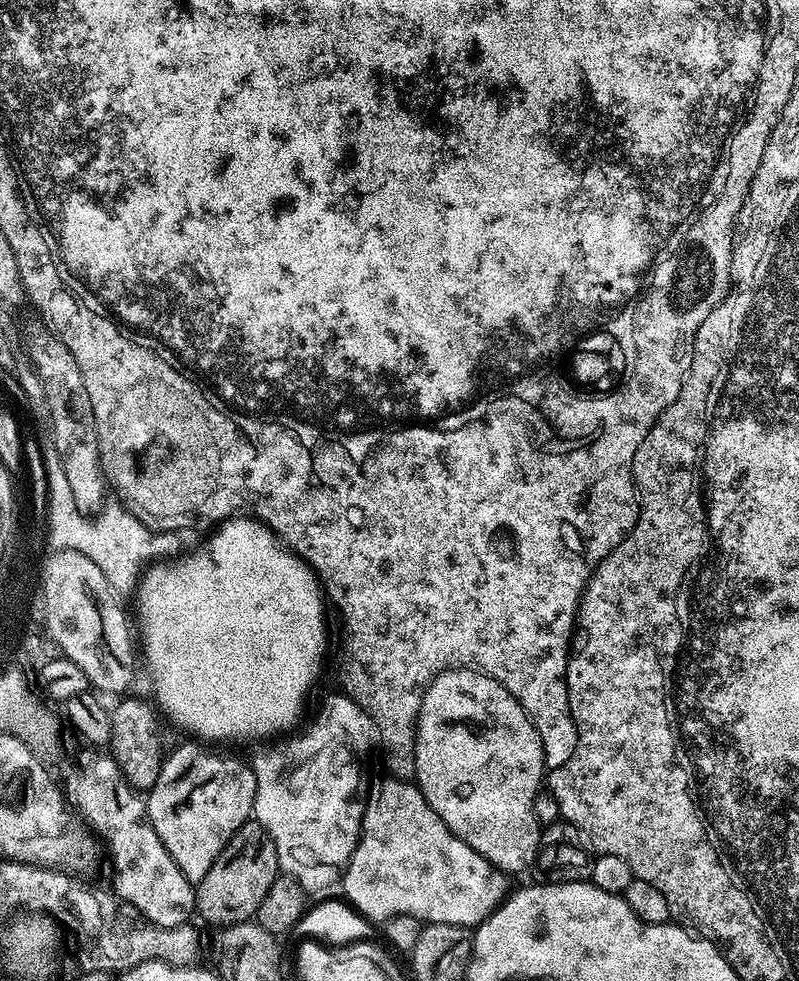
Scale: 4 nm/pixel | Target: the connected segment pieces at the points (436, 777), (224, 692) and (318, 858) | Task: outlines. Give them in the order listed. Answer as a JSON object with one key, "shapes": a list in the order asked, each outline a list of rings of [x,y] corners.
{"shapes":[[[[450,668],[441,676],[435,676],[432,679],[432,683],[424,692],[420,717],[416,719],[416,774],[414,783],[426,798],[426,802],[430,802],[434,814],[438,814],[438,818],[442,818],[442,822],[446,822],[446,826],[451,832],[459,840],[466,842],[466,846],[470,846],[475,852],[482,854],[482,858],[486,858],[486,862],[493,864],[499,872],[505,874],[524,872],[531,864],[533,867],[537,863],[542,847],[542,839],[540,840],[542,826],[536,820],[532,807],[534,806],[534,798],[542,791],[545,780],[546,765],[544,751],[542,750],[542,738],[533,726],[532,719],[528,717],[528,711],[497,680],[490,678],[485,672],[478,672],[470,668]]],[[[241,514],[231,520],[224,521],[211,533],[212,537],[201,546],[197,552],[192,552],[189,556],[175,559],[173,562],[165,563],[154,576],[154,580],[150,580],[143,585],[140,595],[142,594],[142,602],[140,604],[140,612],[144,615],[144,644],[142,640],[142,656],[148,659],[148,668],[152,671],[152,680],[156,683],[156,688],[160,691],[160,696],[164,699],[164,704],[168,707],[168,712],[181,724],[184,728],[190,728],[194,732],[200,732],[204,736],[208,736],[214,740],[236,740],[239,736],[262,736],[268,732],[272,732],[283,724],[290,723],[304,706],[304,699],[308,696],[308,691],[312,688],[312,683],[316,680],[316,675],[320,672],[320,667],[324,664],[324,647],[328,644],[328,632],[324,629],[324,608],[326,609],[326,600],[322,595],[322,590],[319,586],[319,581],[316,580],[315,575],[311,572],[306,564],[294,552],[289,552],[276,536],[268,529],[266,524],[261,524],[255,518],[249,518],[247,515]]],[[[328,696],[320,704],[316,717],[305,732],[280,740],[250,757],[256,779],[252,815],[261,824],[278,850],[281,873],[293,876],[309,893],[341,879],[348,860],[360,841],[360,823],[364,817],[364,801],[368,798],[368,751],[374,748],[374,729],[362,708],[349,696]]]]}

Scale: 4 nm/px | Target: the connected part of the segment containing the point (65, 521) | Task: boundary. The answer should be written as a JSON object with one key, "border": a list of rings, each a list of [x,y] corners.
{"border":[[[50,439],[47,443],[38,444],[38,452],[44,455],[44,468],[48,481],[46,504],[48,504],[48,540],[55,551],[74,550],[86,554],[102,574],[121,594],[137,591],[141,583],[140,575],[151,560],[163,561],[172,558],[180,548],[180,540],[172,532],[151,532],[145,521],[137,513],[129,510],[123,503],[105,503],[96,517],[83,516],[74,502],[74,493],[70,491],[70,481],[66,479],[66,470],[62,470],[62,458]]]}

